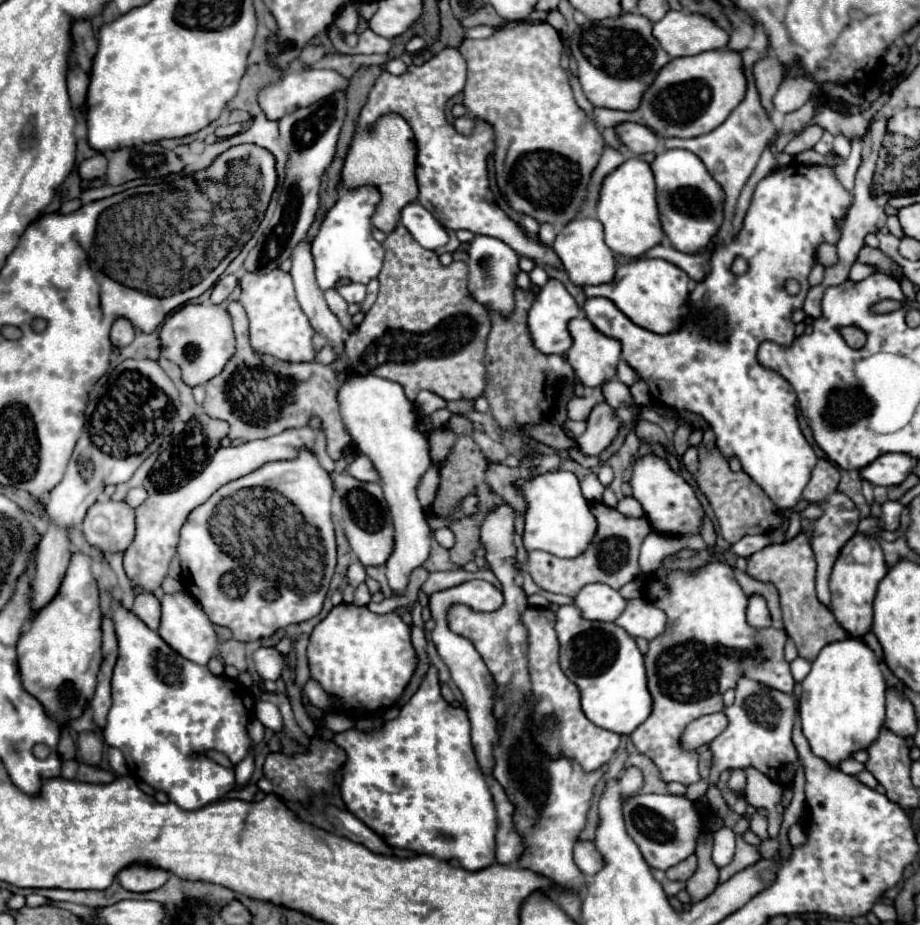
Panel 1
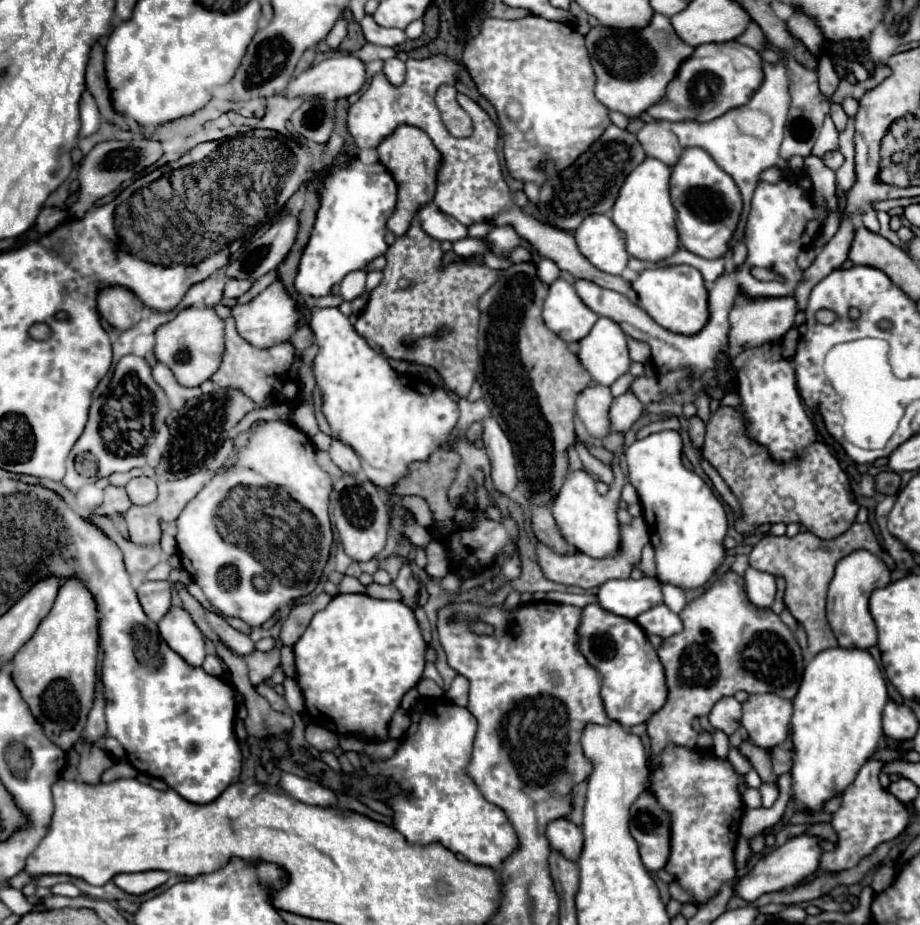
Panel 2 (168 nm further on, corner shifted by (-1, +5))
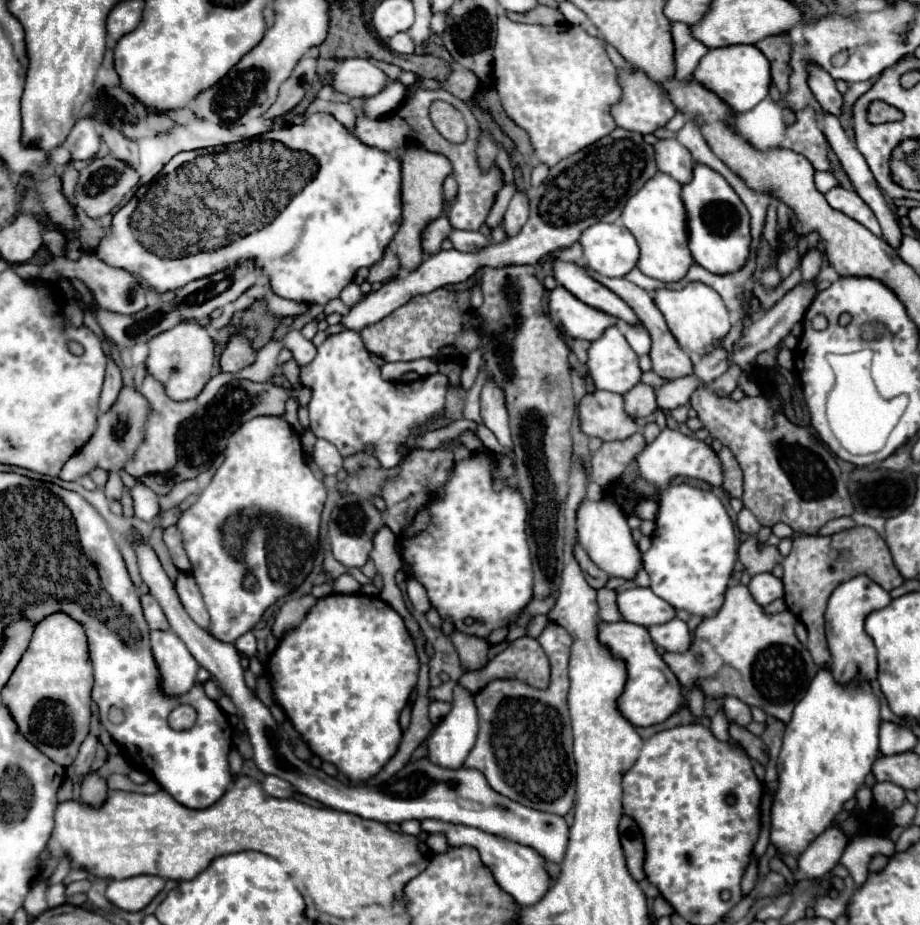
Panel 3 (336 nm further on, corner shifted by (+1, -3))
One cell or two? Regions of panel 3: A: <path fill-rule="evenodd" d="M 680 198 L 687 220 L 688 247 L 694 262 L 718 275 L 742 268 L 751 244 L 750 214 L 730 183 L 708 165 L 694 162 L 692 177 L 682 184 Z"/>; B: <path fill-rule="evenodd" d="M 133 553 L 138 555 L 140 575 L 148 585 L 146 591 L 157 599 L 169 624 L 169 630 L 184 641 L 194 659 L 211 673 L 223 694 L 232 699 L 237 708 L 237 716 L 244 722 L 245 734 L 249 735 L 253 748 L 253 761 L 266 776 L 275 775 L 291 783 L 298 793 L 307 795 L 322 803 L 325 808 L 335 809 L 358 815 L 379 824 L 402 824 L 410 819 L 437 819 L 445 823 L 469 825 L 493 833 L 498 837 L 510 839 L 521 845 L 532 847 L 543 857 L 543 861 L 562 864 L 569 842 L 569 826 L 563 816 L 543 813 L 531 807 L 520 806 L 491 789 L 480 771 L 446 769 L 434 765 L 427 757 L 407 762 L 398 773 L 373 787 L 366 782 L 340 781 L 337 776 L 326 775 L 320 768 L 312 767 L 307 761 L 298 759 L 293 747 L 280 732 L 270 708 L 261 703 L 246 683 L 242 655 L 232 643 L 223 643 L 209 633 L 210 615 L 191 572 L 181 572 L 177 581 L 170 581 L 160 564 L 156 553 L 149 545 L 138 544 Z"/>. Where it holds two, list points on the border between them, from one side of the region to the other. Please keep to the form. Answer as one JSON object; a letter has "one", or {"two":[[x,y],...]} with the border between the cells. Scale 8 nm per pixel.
{"A":"one","B":{"two":[[175,582],[175,592],[185,612],[198,625],[208,630]]}}

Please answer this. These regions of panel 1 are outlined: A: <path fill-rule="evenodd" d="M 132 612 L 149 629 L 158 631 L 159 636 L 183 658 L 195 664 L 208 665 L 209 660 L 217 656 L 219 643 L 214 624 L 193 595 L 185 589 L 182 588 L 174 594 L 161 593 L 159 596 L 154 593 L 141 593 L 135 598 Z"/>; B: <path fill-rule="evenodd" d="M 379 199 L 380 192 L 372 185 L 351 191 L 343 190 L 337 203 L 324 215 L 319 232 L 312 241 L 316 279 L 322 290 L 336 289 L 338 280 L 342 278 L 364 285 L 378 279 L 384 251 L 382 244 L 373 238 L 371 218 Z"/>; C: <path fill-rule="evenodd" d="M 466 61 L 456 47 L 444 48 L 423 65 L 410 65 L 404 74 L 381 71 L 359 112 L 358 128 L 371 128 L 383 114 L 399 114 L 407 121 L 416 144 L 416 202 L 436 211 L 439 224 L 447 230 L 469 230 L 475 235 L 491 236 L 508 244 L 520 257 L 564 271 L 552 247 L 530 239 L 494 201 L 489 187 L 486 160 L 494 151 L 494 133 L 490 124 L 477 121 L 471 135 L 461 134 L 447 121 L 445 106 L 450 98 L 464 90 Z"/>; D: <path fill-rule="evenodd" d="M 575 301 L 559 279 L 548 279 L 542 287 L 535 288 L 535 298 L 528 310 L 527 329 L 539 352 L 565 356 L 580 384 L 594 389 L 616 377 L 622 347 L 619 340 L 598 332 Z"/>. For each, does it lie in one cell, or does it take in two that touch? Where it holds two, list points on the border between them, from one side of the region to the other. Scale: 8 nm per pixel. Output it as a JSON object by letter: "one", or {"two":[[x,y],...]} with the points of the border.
{"A":{"two":[[159,596],[160,616],[158,630]]},"B":"one","C":"one","D":{"two":[[582,314],[573,317],[566,324],[571,342],[565,355]]}}

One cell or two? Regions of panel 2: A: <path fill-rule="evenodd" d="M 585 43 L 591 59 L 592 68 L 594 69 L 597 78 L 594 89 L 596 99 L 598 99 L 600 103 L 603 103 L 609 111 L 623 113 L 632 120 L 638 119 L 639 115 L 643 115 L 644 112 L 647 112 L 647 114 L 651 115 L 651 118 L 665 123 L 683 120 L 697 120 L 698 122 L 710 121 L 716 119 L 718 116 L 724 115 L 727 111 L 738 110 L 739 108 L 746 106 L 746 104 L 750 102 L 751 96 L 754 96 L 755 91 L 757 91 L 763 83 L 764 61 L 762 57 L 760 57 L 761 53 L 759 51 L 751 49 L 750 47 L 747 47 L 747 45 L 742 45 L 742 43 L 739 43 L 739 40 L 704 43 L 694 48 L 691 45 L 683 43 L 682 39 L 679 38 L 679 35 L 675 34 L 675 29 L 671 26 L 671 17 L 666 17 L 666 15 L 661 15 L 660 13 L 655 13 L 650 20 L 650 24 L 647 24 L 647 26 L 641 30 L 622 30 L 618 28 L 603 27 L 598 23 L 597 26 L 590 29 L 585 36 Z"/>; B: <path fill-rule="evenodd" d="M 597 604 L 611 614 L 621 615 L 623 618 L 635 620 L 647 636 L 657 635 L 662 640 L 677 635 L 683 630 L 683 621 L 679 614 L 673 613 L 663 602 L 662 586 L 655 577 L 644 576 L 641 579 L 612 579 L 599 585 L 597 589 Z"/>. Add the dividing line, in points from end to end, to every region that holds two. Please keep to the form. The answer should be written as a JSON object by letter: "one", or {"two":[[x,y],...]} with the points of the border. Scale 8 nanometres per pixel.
{"A":{"two":[[695,48],[679,65],[673,78],[666,86],[665,97],[653,103],[647,111]]},"B":{"two":[[663,602],[651,606],[634,619]]}}

